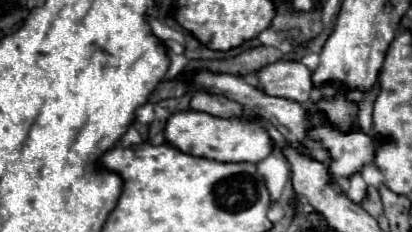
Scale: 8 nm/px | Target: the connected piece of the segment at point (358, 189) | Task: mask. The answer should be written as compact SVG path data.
M361 172L355 173L350 178L350 187L346 192L346 195L355 204L361 204L364 196L366 196L367 185L363 180Z

